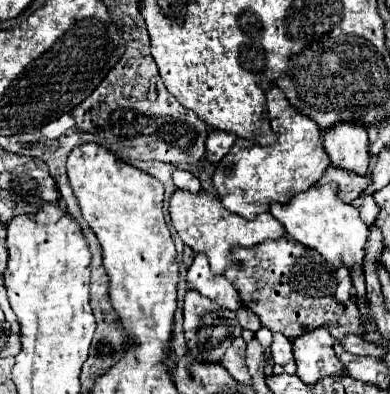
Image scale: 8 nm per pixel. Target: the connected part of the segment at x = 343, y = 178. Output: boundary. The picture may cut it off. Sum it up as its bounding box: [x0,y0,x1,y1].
[319,166,371,202]

